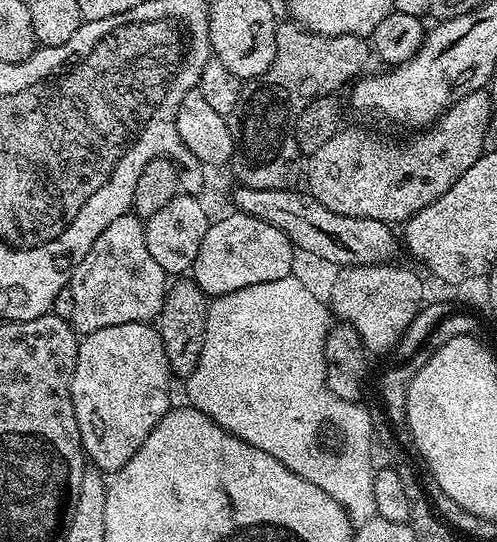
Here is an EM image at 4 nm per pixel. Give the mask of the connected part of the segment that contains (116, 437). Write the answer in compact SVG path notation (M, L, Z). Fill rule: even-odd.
M152 323L110 325L83 336L76 348L78 357L72 378L72 400L74 417L78 417L80 443L91 466L101 473L115 473L130 461L130 457L134 457L134 453L138 453L138 449L142 449L142 441L150 437L154 425L158 425L170 409L168 382L173 382L174 376L168 369L166 349L159 330L154 329Z

